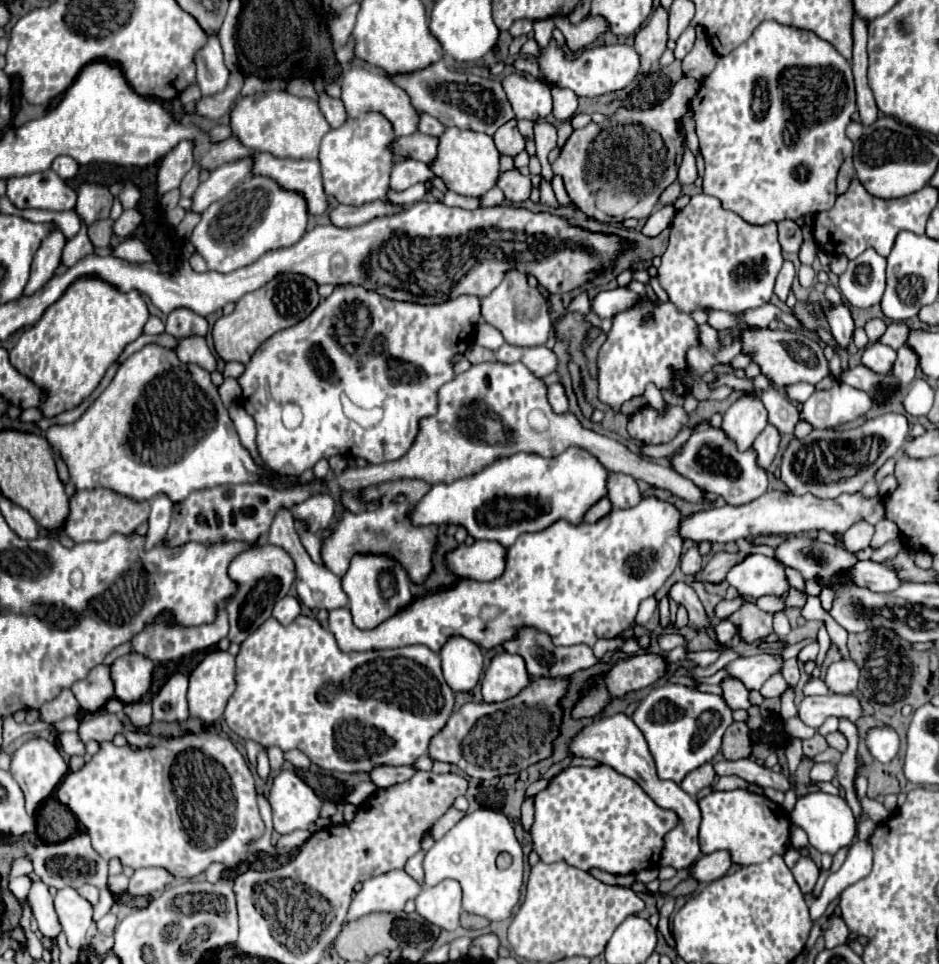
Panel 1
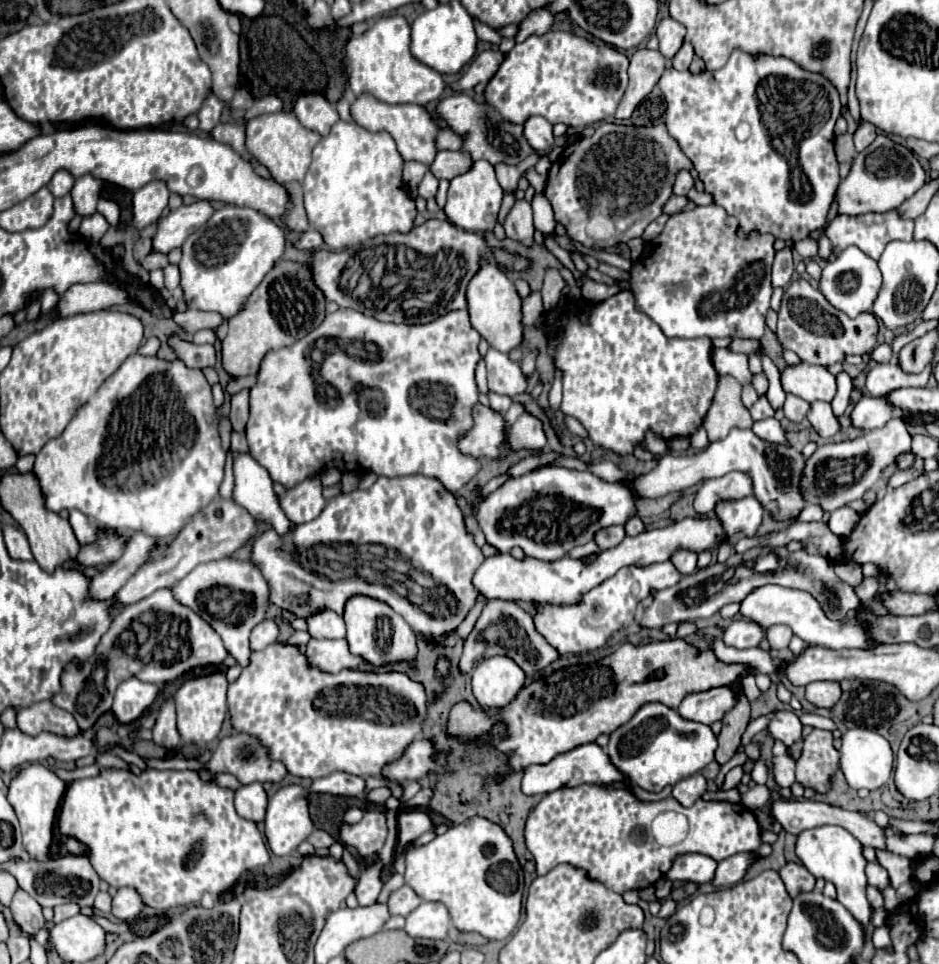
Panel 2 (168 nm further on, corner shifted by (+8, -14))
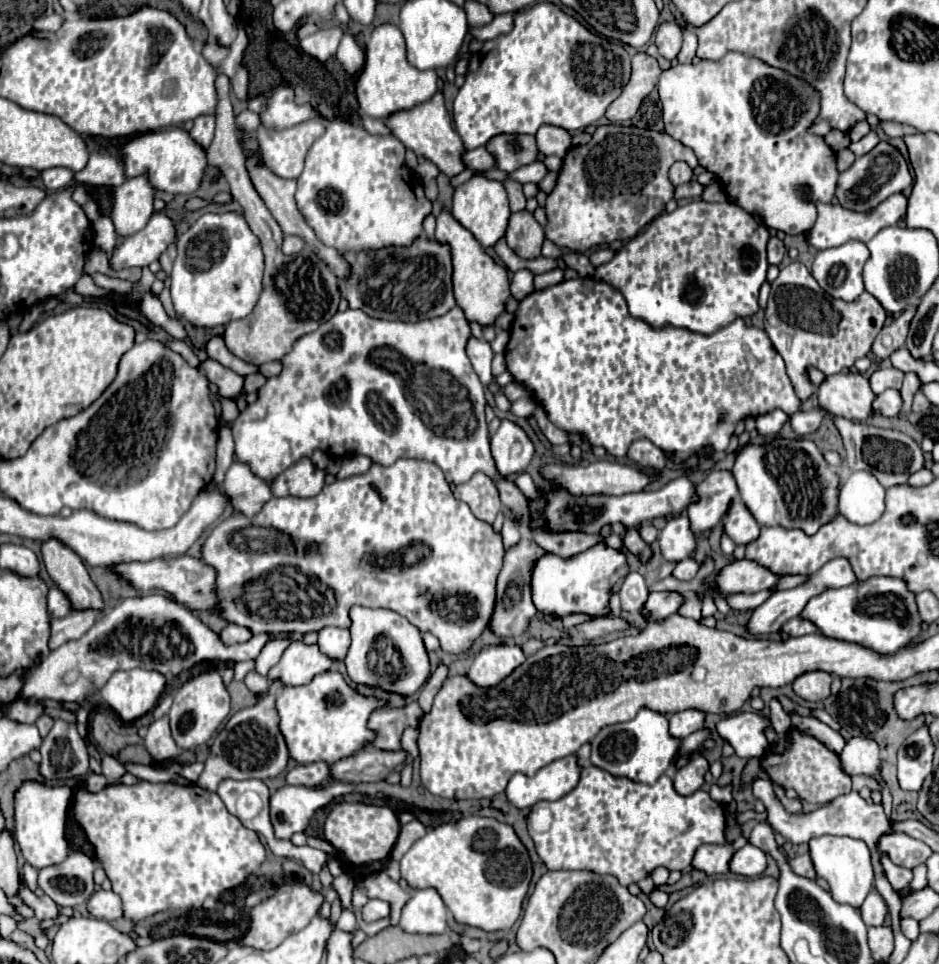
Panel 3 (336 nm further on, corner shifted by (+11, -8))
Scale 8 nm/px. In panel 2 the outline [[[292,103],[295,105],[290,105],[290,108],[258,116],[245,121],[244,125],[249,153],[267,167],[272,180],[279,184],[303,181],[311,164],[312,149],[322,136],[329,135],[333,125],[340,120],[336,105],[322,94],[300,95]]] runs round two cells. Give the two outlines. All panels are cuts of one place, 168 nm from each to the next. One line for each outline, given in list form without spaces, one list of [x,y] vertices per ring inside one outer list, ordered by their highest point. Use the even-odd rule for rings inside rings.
[[[322,94],[300,95],[292,103],[295,105],[290,108],[301,126],[321,136],[329,135],[333,125],[340,120],[336,105]]]
[[[291,108],[270,115],[261,115],[245,122],[247,149],[259,163],[267,167],[272,180],[279,184],[302,182],[311,164],[312,149],[322,136],[316,131],[302,127]]]

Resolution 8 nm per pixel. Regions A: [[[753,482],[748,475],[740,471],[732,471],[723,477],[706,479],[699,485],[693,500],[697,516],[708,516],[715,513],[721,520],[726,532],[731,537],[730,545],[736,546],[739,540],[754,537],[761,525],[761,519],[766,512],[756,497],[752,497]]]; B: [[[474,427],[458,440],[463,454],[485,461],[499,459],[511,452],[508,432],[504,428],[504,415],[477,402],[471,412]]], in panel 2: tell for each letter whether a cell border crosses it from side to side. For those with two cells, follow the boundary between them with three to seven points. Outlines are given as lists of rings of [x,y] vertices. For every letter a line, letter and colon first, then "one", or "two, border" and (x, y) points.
A: two, border (751, 496), (748, 495), (734, 500), (723, 500), (715, 506), (714, 512)
B: one

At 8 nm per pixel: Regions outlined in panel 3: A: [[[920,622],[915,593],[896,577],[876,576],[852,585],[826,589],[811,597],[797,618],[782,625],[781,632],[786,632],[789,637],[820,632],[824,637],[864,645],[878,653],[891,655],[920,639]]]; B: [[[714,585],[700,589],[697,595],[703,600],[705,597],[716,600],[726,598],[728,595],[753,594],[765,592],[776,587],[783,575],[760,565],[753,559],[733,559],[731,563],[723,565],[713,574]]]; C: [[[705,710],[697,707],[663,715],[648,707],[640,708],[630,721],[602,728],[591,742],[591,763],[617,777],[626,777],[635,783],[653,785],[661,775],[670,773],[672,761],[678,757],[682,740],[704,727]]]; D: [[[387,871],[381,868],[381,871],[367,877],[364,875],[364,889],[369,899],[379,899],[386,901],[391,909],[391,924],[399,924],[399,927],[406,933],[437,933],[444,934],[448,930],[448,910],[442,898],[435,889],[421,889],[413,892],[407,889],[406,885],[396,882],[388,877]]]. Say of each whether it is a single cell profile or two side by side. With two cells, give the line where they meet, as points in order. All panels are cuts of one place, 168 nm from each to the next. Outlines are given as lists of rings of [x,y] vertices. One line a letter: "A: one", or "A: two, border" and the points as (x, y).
A: two, border (798, 616), (807, 619), (818, 631)
B: one
C: two, border (669, 716), (668, 730), (674, 736), (682, 739)
D: two, border (413, 892), (401, 908), (398, 919), (399, 923)

